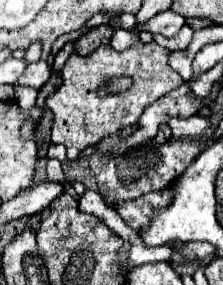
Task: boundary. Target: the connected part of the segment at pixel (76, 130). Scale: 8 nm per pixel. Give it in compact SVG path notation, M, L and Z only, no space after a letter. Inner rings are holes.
M155 41L151 43L137 43L135 47L127 51L115 51L111 45L99 45L91 55L77 55L73 53L63 71L61 71L61 87L45 99L45 105L53 111L53 129L51 129L51 141L55 145L67 147L67 159L77 159L79 153L99 143L101 139L113 135L115 131L135 125L151 103L155 103L161 95L169 93L171 89L179 87L183 79L169 67L167 63L169 49L159 47ZM115 75L129 75L133 77L133 87L121 95L107 95L99 97L97 89L99 85Z

